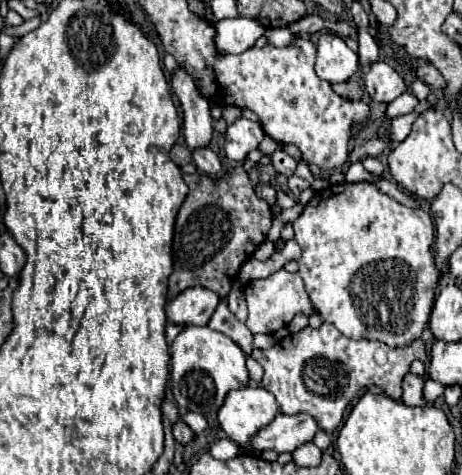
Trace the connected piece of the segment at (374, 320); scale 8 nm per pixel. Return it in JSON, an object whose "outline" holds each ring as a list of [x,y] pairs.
{"outline":[[[360,181],[360,183],[338,183],[338,185],[330,185],[322,191],[316,191],[316,195],[310,199],[310,203],[304,207],[302,215],[292,223],[294,225],[294,241],[298,241],[300,249],[302,249],[302,257],[298,259],[300,269],[298,275],[302,277],[308,297],[314,305],[314,311],[328,323],[332,323],[342,335],[350,337],[350,339],[376,339],[382,341],[390,347],[404,347],[410,341],[414,341],[416,337],[422,335],[428,319],[430,319],[430,311],[434,305],[434,291],[438,287],[440,281],[440,269],[438,265],[434,265],[434,223],[430,219],[430,215],[422,209],[408,209],[404,205],[400,205],[398,201],[394,201],[392,197],[384,195],[374,183],[370,181]]]}

